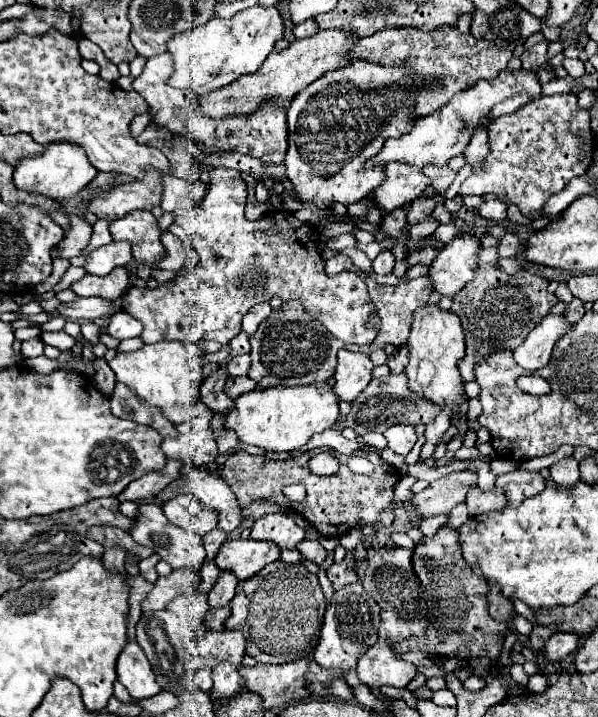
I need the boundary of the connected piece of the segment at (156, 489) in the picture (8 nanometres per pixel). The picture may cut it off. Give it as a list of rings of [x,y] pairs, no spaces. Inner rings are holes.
[[[151,472],[141,476],[139,480],[131,482],[117,498],[121,502],[125,500],[147,500],[157,496],[163,490],[163,472]]]

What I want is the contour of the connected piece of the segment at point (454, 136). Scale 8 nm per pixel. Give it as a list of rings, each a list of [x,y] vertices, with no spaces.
[[[525,68],[521,70],[509,70],[499,72],[499,76],[491,80],[479,80],[479,84],[473,84],[471,88],[465,88],[457,92],[445,106],[435,110],[433,114],[419,118],[415,128],[409,134],[403,134],[401,138],[389,138],[383,146],[383,150],[367,162],[367,166],[377,166],[377,164],[389,164],[389,162],[407,162],[423,168],[425,164],[447,164],[449,158],[463,154],[473,132],[479,126],[489,126],[491,124],[491,108],[497,102],[503,102],[507,98],[513,98],[515,94],[527,92],[531,98],[541,96],[541,82],[535,72],[527,72]]]

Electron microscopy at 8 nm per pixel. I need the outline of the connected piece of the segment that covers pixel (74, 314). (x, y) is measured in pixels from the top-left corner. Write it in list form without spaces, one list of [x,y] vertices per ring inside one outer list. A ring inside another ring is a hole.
[[[77,298],[75,302],[61,304],[57,308],[59,314],[67,316],[69,320],[95,320],[103,316],[113,316],[117,310],[121,310],[119,302],[103,300],[103,298]]]

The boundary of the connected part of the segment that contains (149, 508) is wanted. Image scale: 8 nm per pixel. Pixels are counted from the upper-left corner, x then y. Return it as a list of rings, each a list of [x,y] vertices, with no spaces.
[[[143,504],[139,508],[139,514],[137,514],[137,522],[135,526],[131,528],[131,534],[135,538],[135,542],[143,544],[143,546],[151,546],[159,556],[161,560],[169,562],[171,568],[191,568],[191,570],[199,570],[203,560],[205,560],[205,550],[203,550],[203,540],[201,536],[195,536],[193,532],[187,532],[179,526],[173,526],[161,506],[157,504]]]

